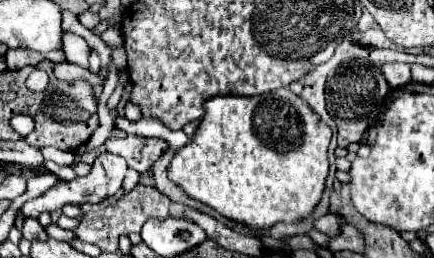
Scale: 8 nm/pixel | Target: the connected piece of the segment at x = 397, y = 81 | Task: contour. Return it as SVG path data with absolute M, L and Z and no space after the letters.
M385 63L381 67L387 83L395 89L395 87L403 87L411 81L411 73L409 73L409 65L407 63Z

